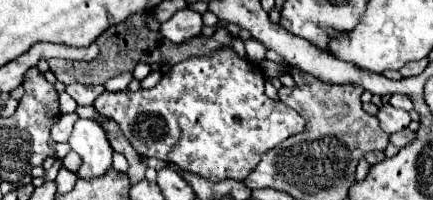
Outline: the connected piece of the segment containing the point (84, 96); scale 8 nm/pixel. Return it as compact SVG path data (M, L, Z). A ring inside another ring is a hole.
M69 84L65 92L77 102L77 104L93 104L99 94L105 92L103 86L83 86L83 84Z

